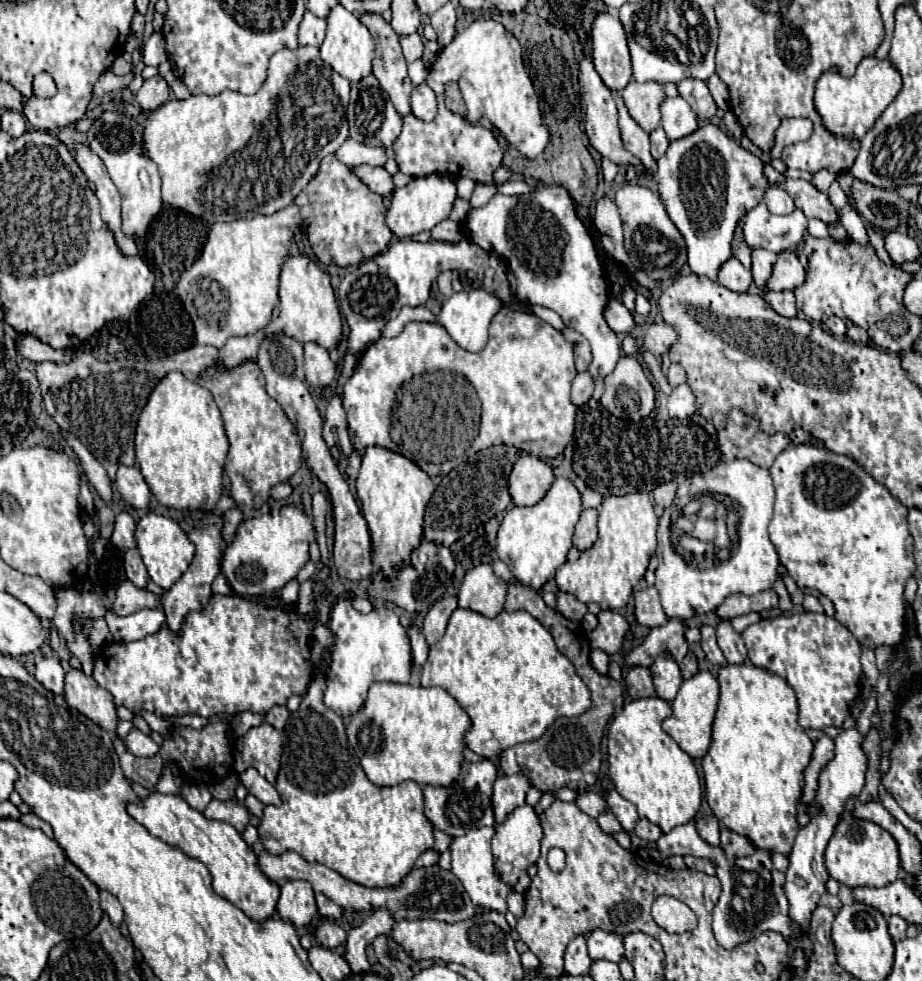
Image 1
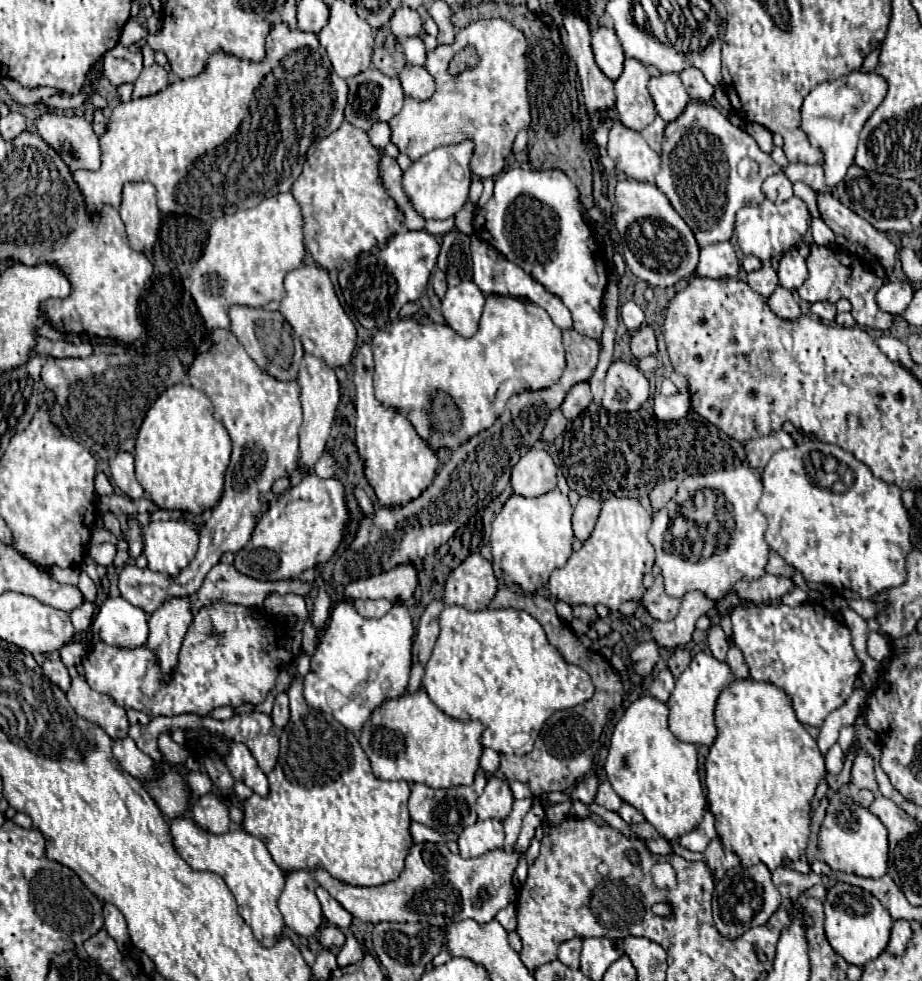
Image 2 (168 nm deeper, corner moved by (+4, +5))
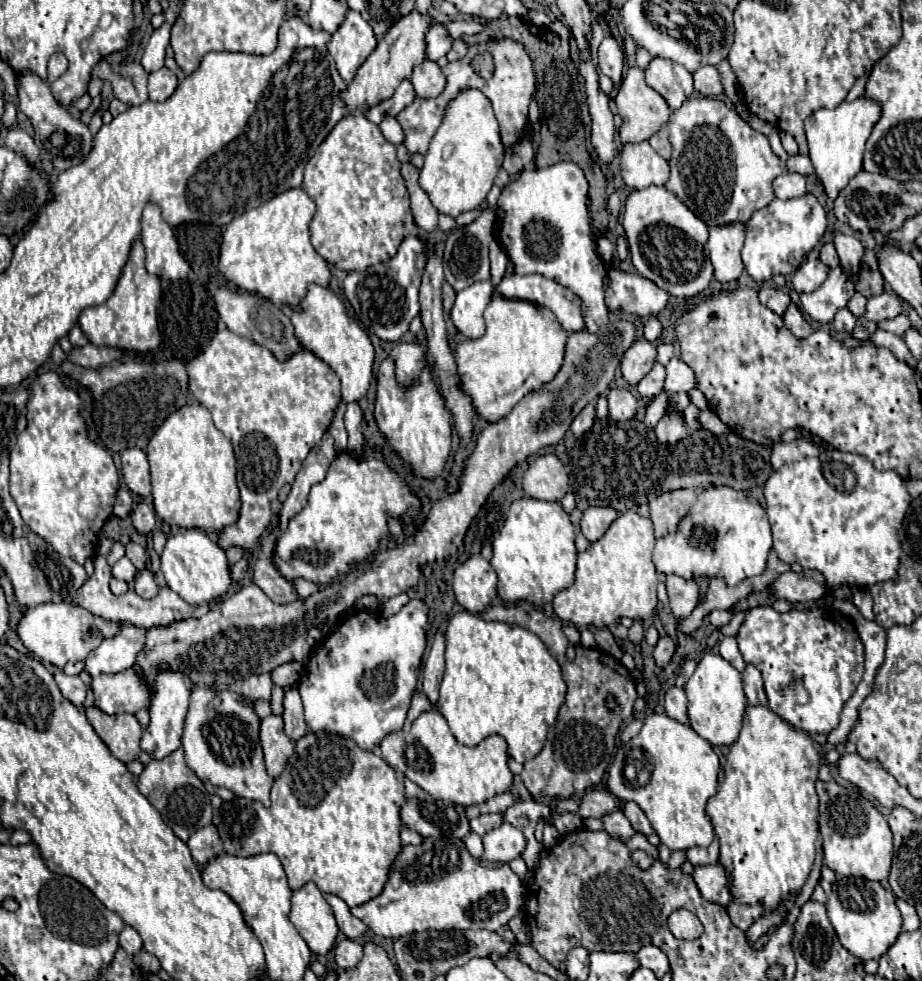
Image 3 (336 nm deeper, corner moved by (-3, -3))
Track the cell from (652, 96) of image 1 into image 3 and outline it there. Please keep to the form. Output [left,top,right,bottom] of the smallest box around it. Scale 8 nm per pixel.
[616,66,672,144]

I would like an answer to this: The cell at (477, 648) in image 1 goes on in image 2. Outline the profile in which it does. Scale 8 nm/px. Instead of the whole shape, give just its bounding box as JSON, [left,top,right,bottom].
[423,606,593,756]

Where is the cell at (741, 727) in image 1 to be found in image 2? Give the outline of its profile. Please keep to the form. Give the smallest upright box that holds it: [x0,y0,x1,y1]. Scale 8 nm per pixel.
[705,678,825,870]

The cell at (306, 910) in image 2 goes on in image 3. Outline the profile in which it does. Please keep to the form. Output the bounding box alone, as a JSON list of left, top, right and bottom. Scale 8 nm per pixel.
[290,882,338,956]

